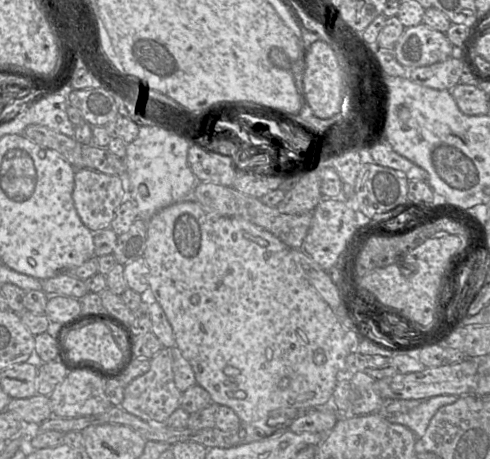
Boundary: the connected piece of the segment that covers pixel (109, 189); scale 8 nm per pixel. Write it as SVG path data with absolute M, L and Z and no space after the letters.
M76 169L72 199L82 223L93 233L110 227L116 209L127 197L124 176Z

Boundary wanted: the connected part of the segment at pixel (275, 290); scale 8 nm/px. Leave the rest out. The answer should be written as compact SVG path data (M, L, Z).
M184 199L158 211L147 222L146 247L142 257L149 268L149 297L154 298L164 310L172 326L176 346L193 368L196 384L210 394L213 403L231 408L242 423L254 427L264 427L269 415L276 410L295 409L300 415L329 405L337 382L345 374L345 361L350 354L346 329L311 285L302 267L294 261L293 249L281 239L246 219L209 215L193 199Z

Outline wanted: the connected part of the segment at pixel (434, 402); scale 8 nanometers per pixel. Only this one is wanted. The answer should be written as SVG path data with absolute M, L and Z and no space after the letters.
M458 395L434 396L425 399L417 407L406 413L387 415L387 417L390 422L408 427L418 438L421 438L426 433L430 421L438 409L456 402L458 398Z

